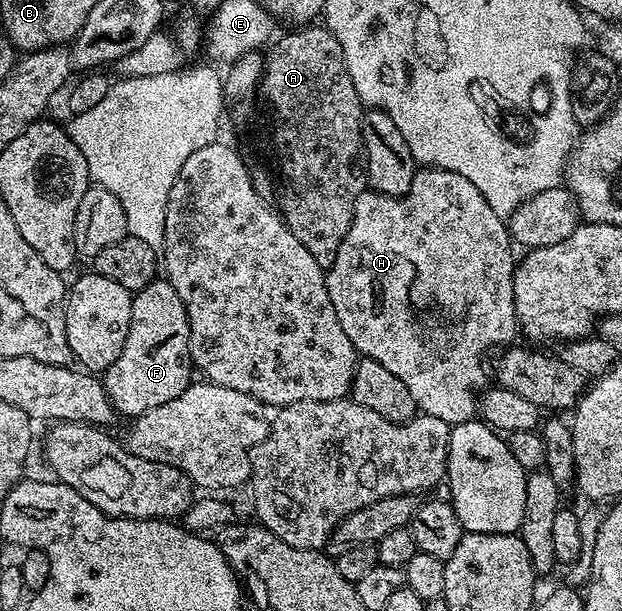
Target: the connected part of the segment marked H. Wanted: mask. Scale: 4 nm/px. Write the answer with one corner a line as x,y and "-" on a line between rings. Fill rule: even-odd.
423,167
416,170
409,193
396,197
365,189
357,197
353,205
353,221
341,241
341,249
337,249
337,257
325,271
329,301
333,301
337,321
341,321
341,329
345,329
345,337
353,341
356,352
362,358
378,361
380,365
385,365
385,369
389,369
389,373
401,377
401,381
405,381
409,388
409,393
413,393
415,406
422,414
441,417
441,421
452,425
468,423
470,419
476,418
481,392
489,383
489,367
488,364
487,367
483,364
487,351
494,352
516,342
513,277
517,259
516,256
511,256
511,247
513,248
513,240
508,224
497,217
493,209
489,209
489,201
485,201
485,197
477,193
477,185
473,185
473,181
465,181
465,177
438,167

